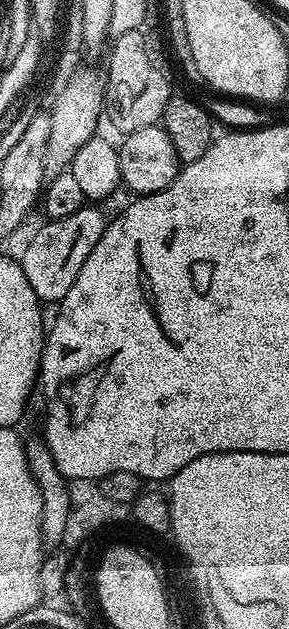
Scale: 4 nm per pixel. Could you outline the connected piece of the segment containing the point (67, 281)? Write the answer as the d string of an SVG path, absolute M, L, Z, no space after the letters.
M85 207L74 211L74 215L70 215L66 219L45 220L43 222L45 225L29 239L24 254L19 254L18 260L26 275L26 283L30 283L34 295L40 302L48 303L48 301L52 301L52 303L58 303L66 295L66 291L70 291L70 287L74 287L74 279L78 279L78 271L82 271L82 263L86 263L90 251L94 251L94 247L98 247L98 239L102 239L104 234L106 217L103 217L96 209L99 208Z

